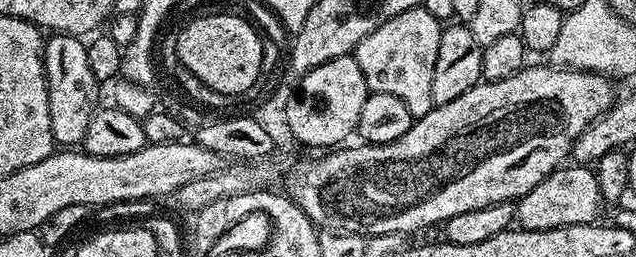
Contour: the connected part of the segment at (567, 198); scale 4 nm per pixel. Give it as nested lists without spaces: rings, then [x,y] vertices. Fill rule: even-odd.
[[[576,163],[559,167],[543,183],[535,183],[515,205],[515,221],[527,231],[547,231],[568,225],[591,225],[598,220],[603,202],[596,172]],[[566,168],[566,169],[565,169]]]

